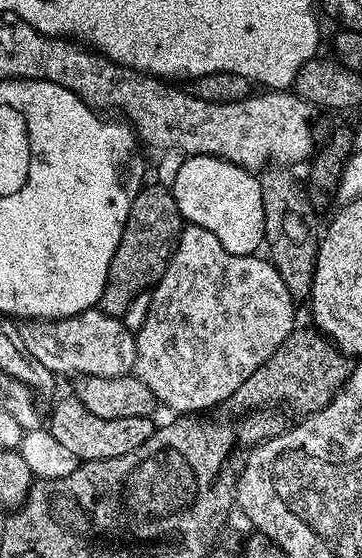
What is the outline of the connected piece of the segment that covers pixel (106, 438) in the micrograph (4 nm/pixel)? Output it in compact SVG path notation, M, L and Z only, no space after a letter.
M75 395L64 397L52 409L52 418L47 418L46 428L52 433L54 439L76 455L80 463L85 461L97 461L98 459L114 459L114 455L130 455L150 435L154 435L158 428L153 418L122 418L122 419L100 419L93 412L88 411Z

